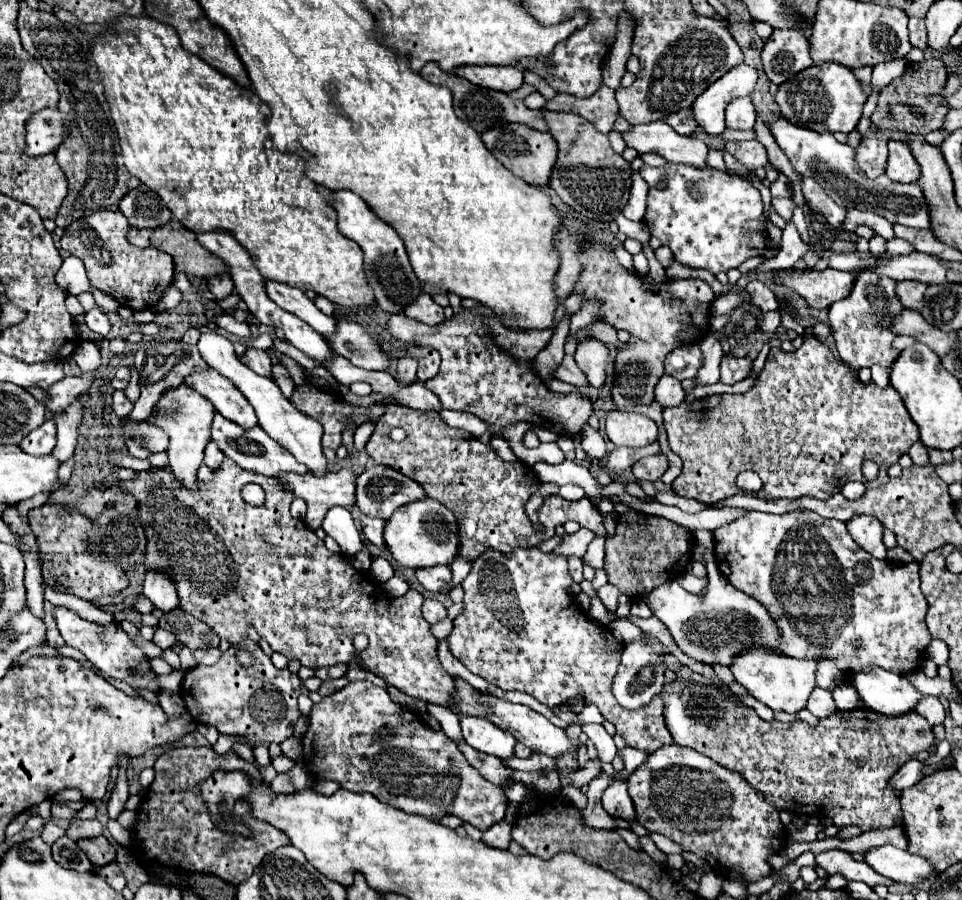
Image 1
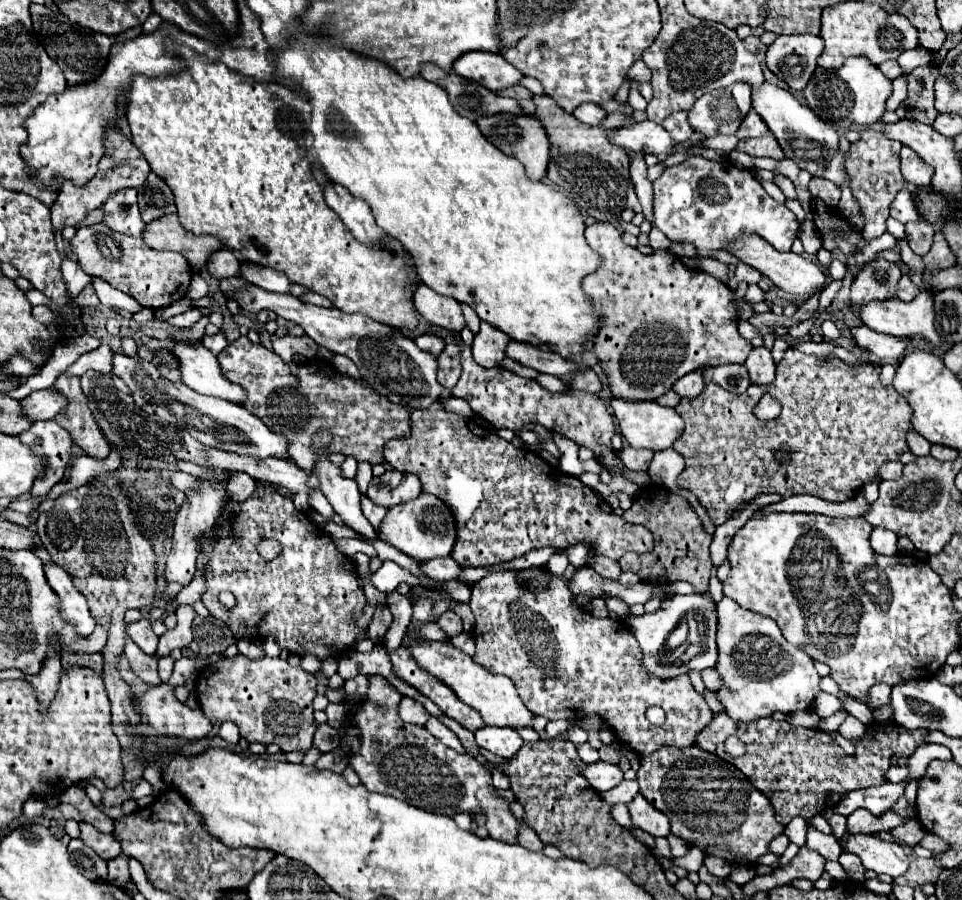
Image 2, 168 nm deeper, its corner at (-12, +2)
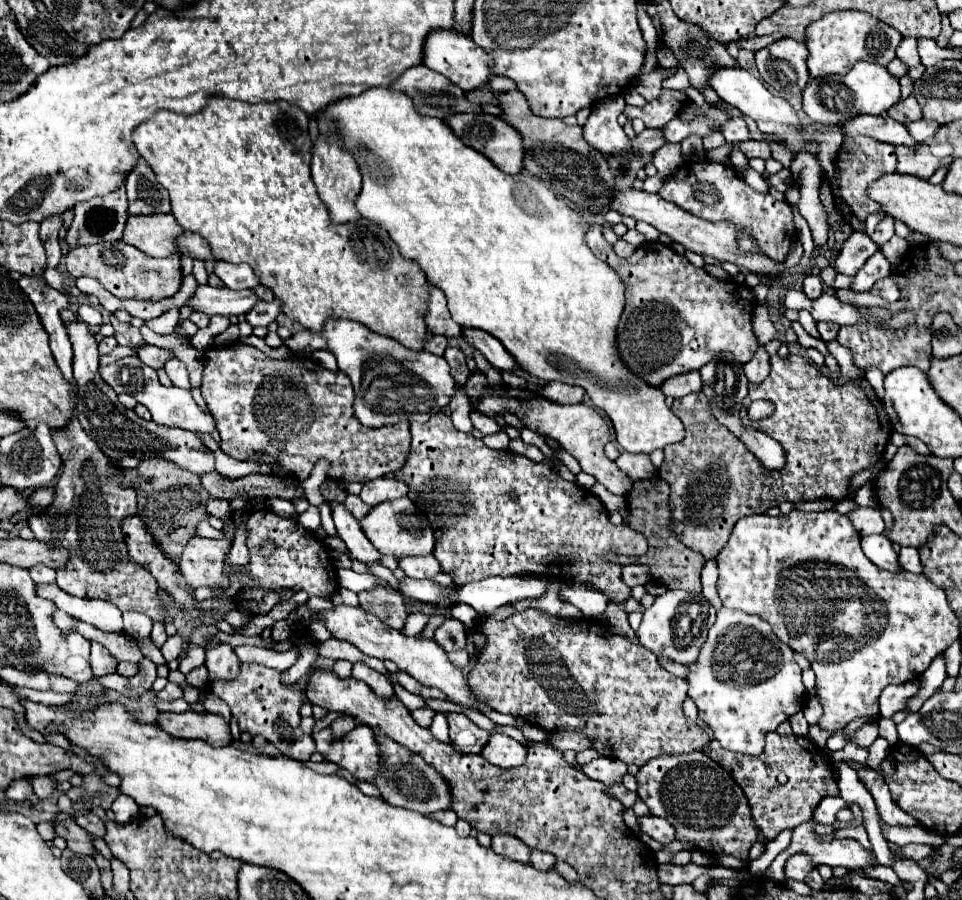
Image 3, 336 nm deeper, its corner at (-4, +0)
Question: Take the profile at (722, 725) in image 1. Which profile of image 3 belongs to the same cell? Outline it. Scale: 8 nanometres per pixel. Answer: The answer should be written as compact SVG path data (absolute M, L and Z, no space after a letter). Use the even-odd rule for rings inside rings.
M767 732L765 748L759 756L729 752L721 748L715 738L703 748L703 752L721 764L743 788L753 812L753 820L763 832L765 842L773 840L785 828L797 828L799 824L811 820L813 810L825 796L839 794L835 768L831 766L829 756L805 736L779 736L777 732Z

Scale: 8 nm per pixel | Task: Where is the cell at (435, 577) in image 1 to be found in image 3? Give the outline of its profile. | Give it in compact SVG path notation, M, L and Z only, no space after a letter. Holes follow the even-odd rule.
M411 556L411 558L401 558L399 566L403 572L411 578L423 580L423 578L433 578L435 574L441 572L441 564L435 560L435 556Z

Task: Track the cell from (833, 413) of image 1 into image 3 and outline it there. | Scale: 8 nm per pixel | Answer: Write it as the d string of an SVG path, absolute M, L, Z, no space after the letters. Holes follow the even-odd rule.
M771 356L771 374L761 384L749 384L749 394L745 396L743 406L739 410L743 426L753 426L765 432L785 448L787 464L777 472L765 470L759 464L759 460L745 448L745 444L733 432L729 432L729 428L717 422L717 418L711 414L709 400L703 392L677 398L671 410L681 418L685 426L685 438L677 444L665 446L665 460L659 468L659 476L671 486L669 500L673 508L673 530L689 548L703 552L705 558L717 556L717 552L727 544L735 522L743 516L763 514L767 508L777 506L785 500L803 502L803 500L821 500L821 498L829 500L845 498L849 492L851 478L857 472L875 466L883 458L885 446L893 432L883 402L875 396L871 384L865 378L855 378L845 384L835 384L829 376L821 374L817 366L805 360L803 356L787 356L787 358ZM759 398L771 400L775 404L775 412L765 420L751 422L747 418L747 406Z

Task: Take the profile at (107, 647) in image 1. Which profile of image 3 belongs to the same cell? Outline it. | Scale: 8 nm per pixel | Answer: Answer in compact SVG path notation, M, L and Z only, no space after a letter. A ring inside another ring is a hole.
M37 564L33 568L29 568L31 578L35 584L55 584L55 570L45 566L45 564Z

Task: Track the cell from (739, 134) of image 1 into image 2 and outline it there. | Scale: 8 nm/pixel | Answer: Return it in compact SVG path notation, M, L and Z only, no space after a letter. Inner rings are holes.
M717 134L713 138L707 138L703 142L705 148L715 148L715 150L723 150L723 152L731 152L737 146L737 138L735 136L725 136L725 134Z

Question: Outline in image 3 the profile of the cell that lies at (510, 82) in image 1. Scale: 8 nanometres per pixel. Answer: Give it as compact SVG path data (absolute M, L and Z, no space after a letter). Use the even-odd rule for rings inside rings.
M433 32L433 36L429 36L429 40L425 42L423 64L443 74L445 78L449 78L453 84L457 84L465 92L487 86L489 78L493 76L493 58L483 48L473 44L469 36L457 34L457 32Z

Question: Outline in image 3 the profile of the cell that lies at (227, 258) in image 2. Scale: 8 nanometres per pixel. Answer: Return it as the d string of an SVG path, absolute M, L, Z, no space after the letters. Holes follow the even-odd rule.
M185 232L185 234L181 236L181 240L177 240L177 246L179 246L179 252L181 252L181 254L185 254L185 256L189 256L189 258L193 258L193 260L217 262L217 258L213 256L209 244L207 244L201 236L197 236L197 234L193 234L193 232Z

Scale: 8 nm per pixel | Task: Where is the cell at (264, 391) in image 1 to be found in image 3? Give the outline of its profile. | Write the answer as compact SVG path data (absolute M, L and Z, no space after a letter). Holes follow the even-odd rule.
M343 502L333 504L333 522L335 522L339 538L345 542L345 546L349 548L349 554L355 560L361 560L365 564L379 562L381 554L373 548L373 544L369 542L369 538L361 530L359 520L345 508Z

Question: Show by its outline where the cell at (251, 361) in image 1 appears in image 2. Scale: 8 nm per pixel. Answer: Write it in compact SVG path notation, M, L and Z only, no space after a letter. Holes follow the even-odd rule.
M239 336L217 356L221 374L231 382L243 386L247 400L241 404L251 414L261 418L269 430L283 434L289 442L289 456L305 472L313 470L313 434L321 426L329 426L333 442L329 444L329 454L339 452L343 456L353 456L357 462L383 464L383 446L387 440L403 438L411 434L411 414L399 406L375 394L367 384L355 380L347 374L339 374L329 362L283 362L273 350L261 344L253 344L247 336Z

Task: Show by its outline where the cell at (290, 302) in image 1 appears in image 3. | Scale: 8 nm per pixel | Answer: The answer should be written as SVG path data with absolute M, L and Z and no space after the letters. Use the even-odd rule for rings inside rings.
M217 262L215 264L215 274L223 280L227 288L255 288L259 286L259 278L253 272L249 264L231 264L231 262Z

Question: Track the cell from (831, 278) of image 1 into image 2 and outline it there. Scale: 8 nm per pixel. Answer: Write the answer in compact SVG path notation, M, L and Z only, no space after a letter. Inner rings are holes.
M741 234L737 238L737 242L733 242L733 246L729 246L729 252L733 256L737 256L741 262L745 262L747 266L753 266L755 270L759 270L763 276L771 278L771 282L781 288L783 292L789 294L817 294L825 288L827 282L827 274L823 272L821 266L813 264L811 260L793 254L793 252L777 252L773 250L773 246L769 246L769 242L765 242L763 238L757 238L757 234Z

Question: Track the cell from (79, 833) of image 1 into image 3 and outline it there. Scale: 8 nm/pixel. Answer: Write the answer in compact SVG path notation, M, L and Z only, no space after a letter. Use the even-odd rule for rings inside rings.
M89 812L87 816L75 816L75 822L81 828L85 828L87 832L91 832L93 836L103 836L105 834L105 824L93 812Z

